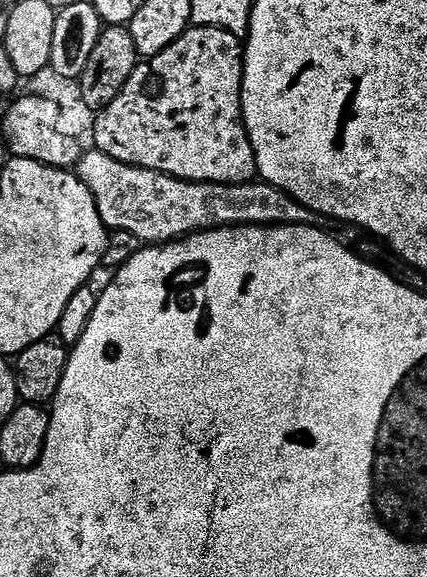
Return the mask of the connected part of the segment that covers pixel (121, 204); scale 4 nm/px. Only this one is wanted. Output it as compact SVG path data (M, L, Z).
M97 149L87 150L77 163L76 173L93 195L97 212L104 221L107 230L132 233L146 245L161 245L185 238L196 231L213 230L227 226L309 226L327 230L330 220L326 215L317 214L307 207L299 205L290 195L276 189L271 183L255 179L246 183L192 183L185 179L174 178L156 170L128 166L116 161Z

